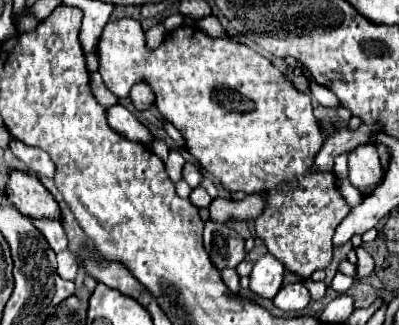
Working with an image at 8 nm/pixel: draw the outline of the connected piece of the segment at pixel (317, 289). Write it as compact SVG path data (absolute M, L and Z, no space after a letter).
M311 278L301 279L301 282L308 288L313 300L321 299L326 293L327 287L324 282L315 282Z

